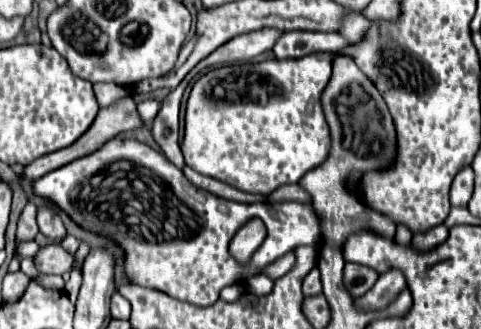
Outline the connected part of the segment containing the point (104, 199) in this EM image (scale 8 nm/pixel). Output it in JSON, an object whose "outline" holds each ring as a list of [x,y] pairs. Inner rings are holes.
{"outline":[[[114,138],[94,154],[78,158],[34,180],[32,190],[36,196],[54,202],[80,228],[116,242],[124,250],[124,272],[128,282],[160,290],[176,300],[184,300],[194,306],[212,306],[218,300],[220,290],[224,286],[236,284],[244,274],[244,268],[230,256],[228,244],[248,220],[260,218],[268,230],[266,240],[250,260],[248,274],[256,274],[260,268],[272,264],[276,258],[284,256],[290,250],[296,250],[296,246],[308,244],[318,248],[320,242],[320,222],[310,204],[300,204],[300,202],[240,204],[234,200],[218,198],[190,184],[182,174],[182,170],[178,170],[172,162],[166,162],[162,152],[152,150],[150,146],[138,140]]]}

